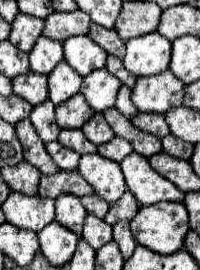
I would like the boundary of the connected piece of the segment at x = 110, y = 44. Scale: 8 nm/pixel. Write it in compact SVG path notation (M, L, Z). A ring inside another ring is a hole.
M91 24L91 32L89 32L91 40L97 42L107 54L117 56L119 60L123 60L125 56L125 42L119 38L119 34L115 30L109 28L101 28L97 24Z

